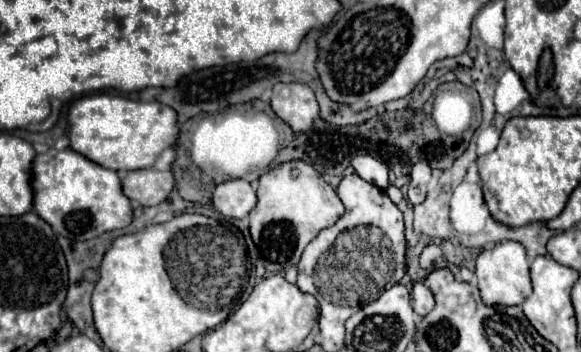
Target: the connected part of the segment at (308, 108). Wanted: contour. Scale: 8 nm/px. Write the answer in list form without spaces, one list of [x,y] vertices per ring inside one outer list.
[[[278,83],[270,99],[272,111],[300,135],[308,131],[318,117],[318,103],[314,91],[302,83]]]

